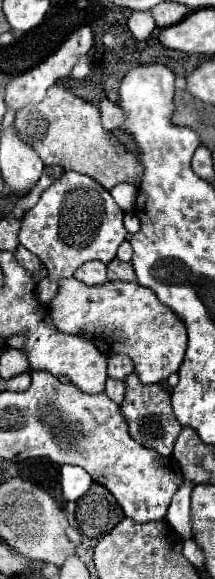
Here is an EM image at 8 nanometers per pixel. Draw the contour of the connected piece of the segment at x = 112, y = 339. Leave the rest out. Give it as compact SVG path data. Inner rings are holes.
M62 279L60 281L60 289L56 293L56 297L50 303L50 315L56 323L56 327L64 333L72 333L72 335L80 335L92 343L98 345L98 349L106 355L110 353L124 353L128 355L134 365L136 365L136 373L140 377L142 383L150 385L150 383L160 383L164 379L168 379L172 373L178 371L184 351L186 351L186 327L184 323L166 307L158 301L156 293L150 291L148 287L134 283L102 283L102 285L82 285L80 281L72 279Z

